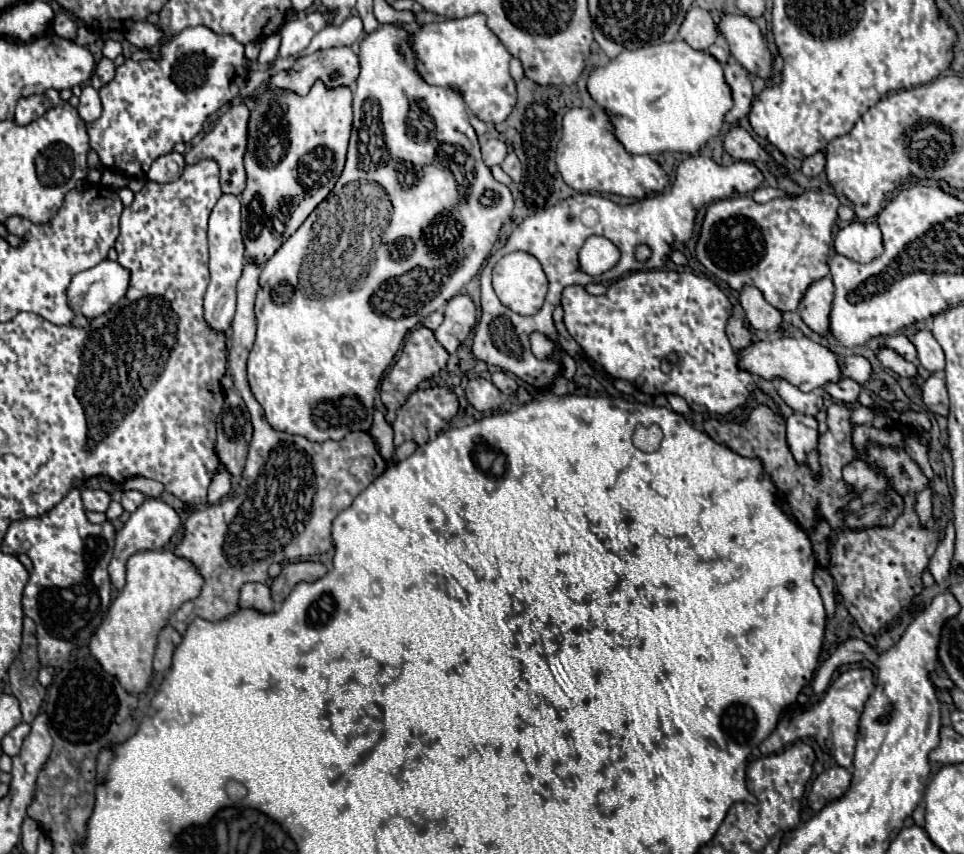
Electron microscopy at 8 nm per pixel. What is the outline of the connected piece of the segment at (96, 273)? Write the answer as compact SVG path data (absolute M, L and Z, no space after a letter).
M101 261L73 277L67 289L67 303L89 321L107 313L125 293L129 273L117 261Z

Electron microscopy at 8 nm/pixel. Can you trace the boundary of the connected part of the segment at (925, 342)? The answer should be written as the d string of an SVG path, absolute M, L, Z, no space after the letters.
M917 331L913 337L913 345L917 347L919 361L929 373L939 373L945 367L945 355L941 345L929 331Z

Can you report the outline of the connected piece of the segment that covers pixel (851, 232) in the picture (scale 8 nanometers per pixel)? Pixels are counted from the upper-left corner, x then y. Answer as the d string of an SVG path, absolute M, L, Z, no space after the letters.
M853 221L839 229L835 251L857 263L869 263L883 253L881 231L875 221Z

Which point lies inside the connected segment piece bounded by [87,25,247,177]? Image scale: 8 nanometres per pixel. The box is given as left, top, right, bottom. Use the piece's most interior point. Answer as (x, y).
(150, 106)

